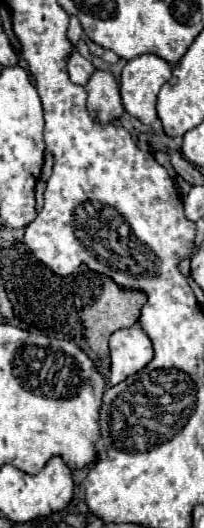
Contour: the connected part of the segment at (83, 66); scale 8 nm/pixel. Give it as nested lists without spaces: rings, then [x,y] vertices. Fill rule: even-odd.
[[[73,49],[73,53],[67,57],[67,73],[69,73],[69,79],[75,83],[75,85],[85,85],[89,75],[95,71],[95,67],[91,65],[91,61],[87,61],[85,57],[81,57],[77,53],[77,49]]]

